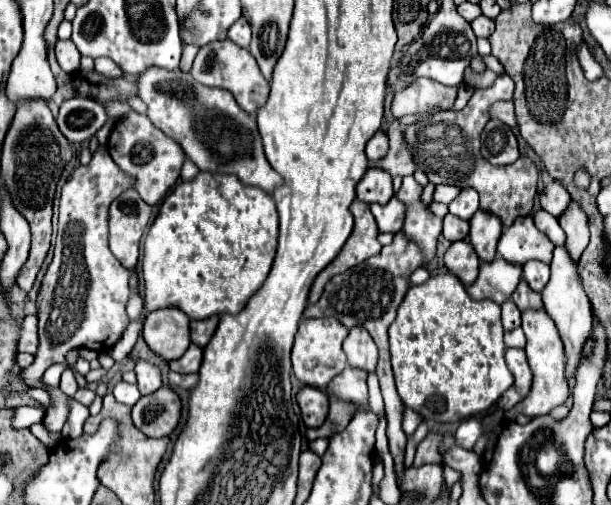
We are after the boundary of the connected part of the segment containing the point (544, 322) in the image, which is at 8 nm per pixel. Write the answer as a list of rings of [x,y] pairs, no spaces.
[[[544,309],[526,311],[526,313],[522,313],[522,329],[526,333],[526,347],[524,349],[526,349],[528,363],[530,363],[530,369],[534,375],[534,385],[524,401],[505,411],[505,420],[513,419],[518,412],[526,417],[546,415],[554,407],[562,405],[570,395],[570,387],[568,387],[568,379],[566,379],[566,351],[564,351],[564,345],[560,341],[560,335],[556,331],[554,321],[548,317],[548,313]]]

